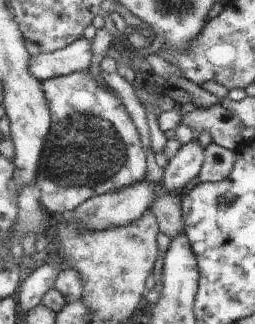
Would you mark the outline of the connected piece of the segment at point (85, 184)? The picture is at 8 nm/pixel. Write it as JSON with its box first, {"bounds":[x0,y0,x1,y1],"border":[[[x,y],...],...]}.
{"bounds":[36,70,147,216],"border":[[[81,70],[42,82],[43,93],[50,102],[53,125],[38,169],[36,186],[39,188],[42,206],[53,216],[72,214],[91,198],[145,181],[147,156],[143,150],[139,128],[127,111],[124,101],[117,94],[113,94],[110,88],[109,84],[108,86],[99,84],[89,70]]]}

